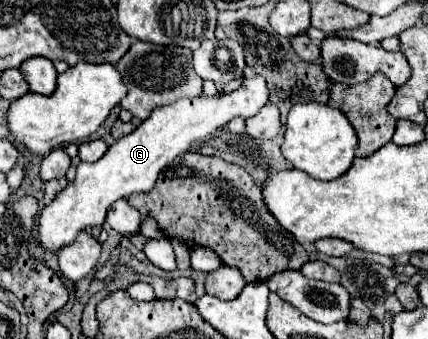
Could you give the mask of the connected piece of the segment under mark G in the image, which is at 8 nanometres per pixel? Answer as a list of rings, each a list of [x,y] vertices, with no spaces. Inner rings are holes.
[[[252,76],[252,78],[244,78],[240,88],[234,92],[216,92],[214,96],[198,96],[198,98],[184,98],[184,100],[176,100],[168,106],[160,106],[156,108],[134,132],[130,132],[128,136],[122,136],[120,140],[116,140],[108,152],[98,160],[98,162],[80,162],[76,168],[76,178],[72,182],[68,182],[68,186],[40,212],[40,242],[44,248],[48,250],[58,250],[66,244],[70,244],[76,234],[80,230],[88,230],[94,226],[104,224],[106,212],[108,208],[120,200],[120,198],[128,198],[132,192],[148,192],[152,188],[152,184],[158,178],[158,168],[166,168],[168,164],[172,164],[176,158],[184,156],[186,152],[192,150],[192,146],[196,142],[204,142],[208,140],[216,130],[224,128],[232,118],[250,118],[254,116],[266,102],[268,102],[268,88],[262,76]]]

